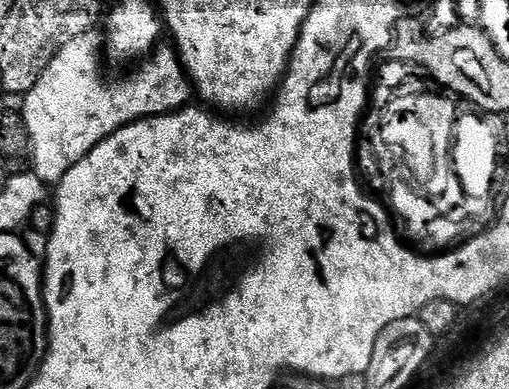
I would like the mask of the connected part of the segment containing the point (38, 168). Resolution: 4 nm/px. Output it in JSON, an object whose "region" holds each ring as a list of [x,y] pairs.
{"region":[[[91,31],[88,33],[81,33],[76,35],[70,41],[65,41],[61,48],[55,53],[52,63],[48,63],[48,67],[44,71],[44,75],[40,75],[40,79],[36,83],[36,87],[32,87],[29,93],[25,94],[24,100],[26,101],[20,106],[20,112],[24,123],[28,127],[28,135],[30,136],[30,151],[28,154],[29,160],[34,160],[32,165],[32,172],[42,181],[45,181],[47,186],[57,186],[58,182],[64,179],[64,175],[68,175],[68,171],[72,167],[76,167],[76,163],[80,163],[80,159],[84,159],[84,155],[88,155],[102,142],[102,138],[107,133],[115,133],[120,131],[126,125],[131,125],[137,121],[142,121],[146,117],[162,117],[165,113],[177,113],[179,109],[185,109],[191,104],[190,97],[192,98],[192,86],[190,78],[186,75],[186,68],[182,66],[182,61],[179,59],[177,52],[169,44],[162,43],[155,48],[152,56],[145,62],[147,63],[143,69],[134,69],[130,73],[130,77],[126,77],[123,81],[106,81],[106,77],[102,74],[102,61],[104,62],[104,41],[101,36],[97,37],[97,32]]]}

